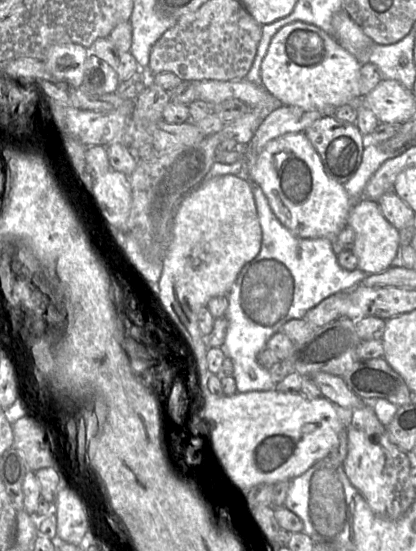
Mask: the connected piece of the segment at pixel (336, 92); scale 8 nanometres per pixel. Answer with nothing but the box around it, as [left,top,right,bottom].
[261,21,380,136]

